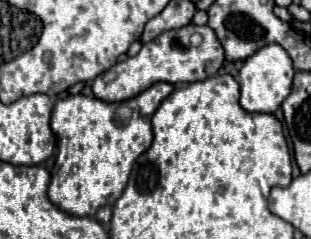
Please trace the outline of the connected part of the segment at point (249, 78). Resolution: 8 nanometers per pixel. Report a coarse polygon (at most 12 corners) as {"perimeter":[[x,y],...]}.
{"perimeter":[[270,44],[240,68],[240,106],[274,114],[292,92],[294,66]]}

